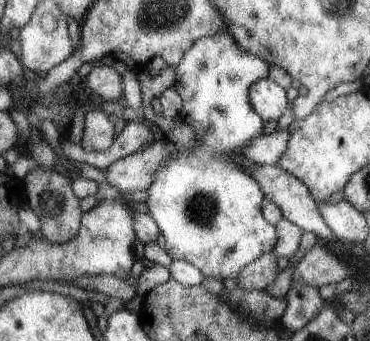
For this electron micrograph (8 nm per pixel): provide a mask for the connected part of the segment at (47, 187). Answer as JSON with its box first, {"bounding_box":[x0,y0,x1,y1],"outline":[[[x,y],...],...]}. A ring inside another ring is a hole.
{"bounding_box":[23,167,83,243],"outline":[[[48,167],[35,168],[23,180],[26,201],[39,218],[43,238],[51,243],[65,243],[72,240],[80,228],[83,212],[80,211],[80,199],[72,193],[70,180]]]}

